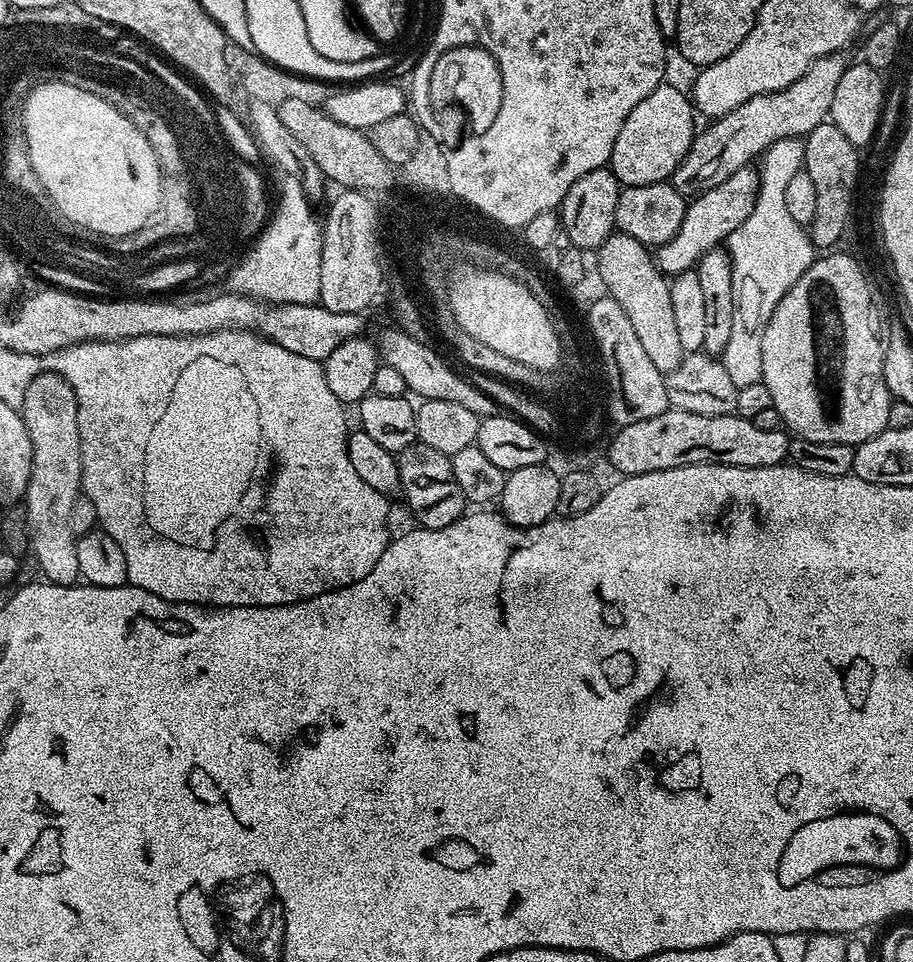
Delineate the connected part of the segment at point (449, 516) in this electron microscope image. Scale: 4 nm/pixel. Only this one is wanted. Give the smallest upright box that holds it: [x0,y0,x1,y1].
[396,442,466,527]

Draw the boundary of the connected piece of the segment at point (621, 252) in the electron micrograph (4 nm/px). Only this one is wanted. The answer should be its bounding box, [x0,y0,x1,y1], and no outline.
[595,234,686,372]

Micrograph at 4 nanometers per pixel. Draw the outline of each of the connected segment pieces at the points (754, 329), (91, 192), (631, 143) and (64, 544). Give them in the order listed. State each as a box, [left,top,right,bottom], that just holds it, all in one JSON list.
[[722,138,818,390],[22,81,163,236],[610,82,698,188],[22,371,82,585]]

